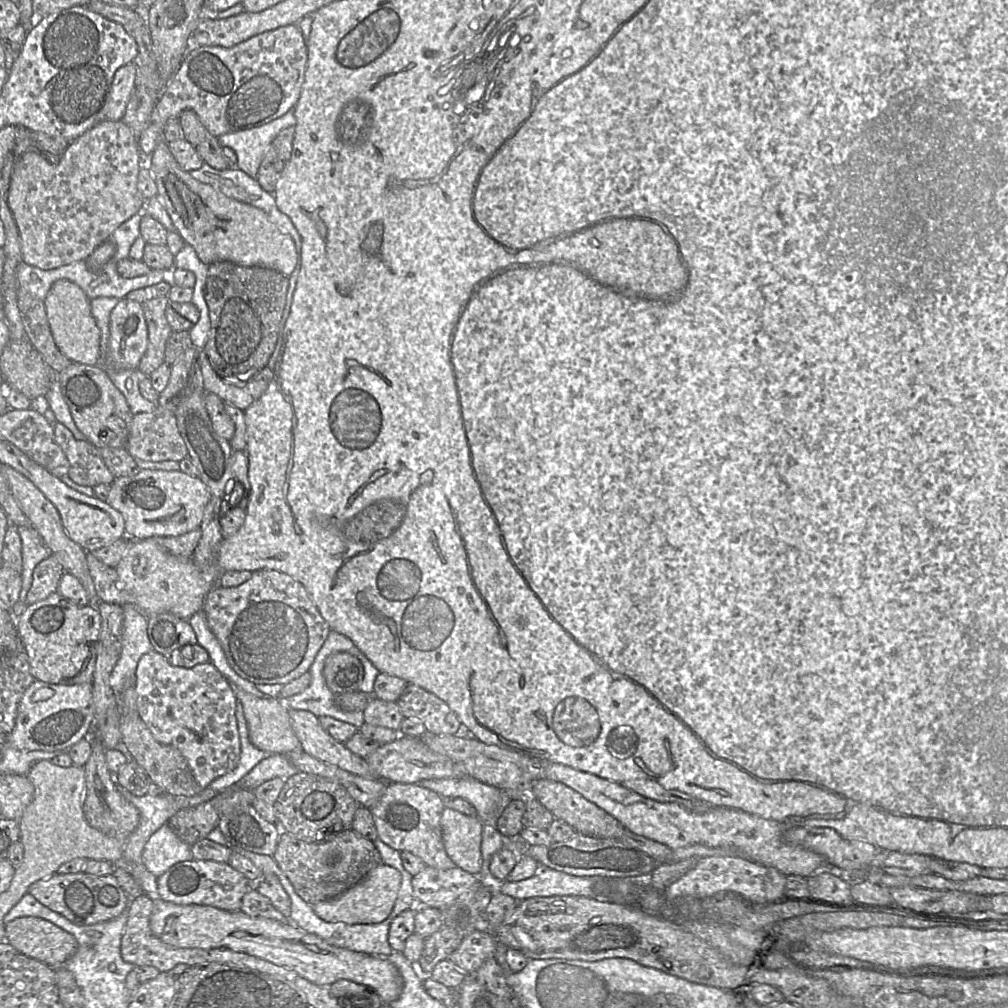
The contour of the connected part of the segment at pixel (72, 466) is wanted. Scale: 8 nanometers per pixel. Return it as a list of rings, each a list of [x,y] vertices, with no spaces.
[[[55,422],[53,426],[54,439],[65,453],[65,456],[69,462],[69,470],[67,475],[75,483],[83,486],[94,487],[95,485],[101,483],[107,483],[111,485],[115,477],[103,462],[99,449],[97,449],[87,440],[76,439],[71,431],[62,423]]]

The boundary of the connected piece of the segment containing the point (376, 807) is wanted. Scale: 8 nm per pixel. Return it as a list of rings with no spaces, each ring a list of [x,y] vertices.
[[[387,783],[379,800],[369,809],[378,838],[399,852],[410,852],[426,866],[451,869],[456,865],[447,855],[441,829],[441,816],[445,809],[443,797],[419,784]]]

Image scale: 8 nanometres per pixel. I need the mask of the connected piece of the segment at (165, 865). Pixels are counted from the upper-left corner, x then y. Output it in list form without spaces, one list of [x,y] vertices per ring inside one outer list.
[[[167,824],[149,838],[142,853],[142,864],[157,878],[173,865],[191,859],[191,845],[181,840]]]

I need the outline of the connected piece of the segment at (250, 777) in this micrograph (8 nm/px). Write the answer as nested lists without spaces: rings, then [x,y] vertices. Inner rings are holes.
[[[268,755],[233,787],[253,790],[273,778],[287,779],[299,772],[287,755]]]

